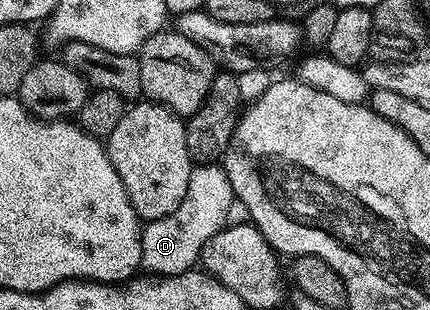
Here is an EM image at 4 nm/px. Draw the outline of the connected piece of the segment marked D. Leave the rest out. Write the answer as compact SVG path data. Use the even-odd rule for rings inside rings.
M200 163L192 167L189 188L177 210L165 218L150 220L143 227L142 269L161 278L190 271L200 261L203 248L213 234L227 226L232 206L235 206L232 184L220 163Z

